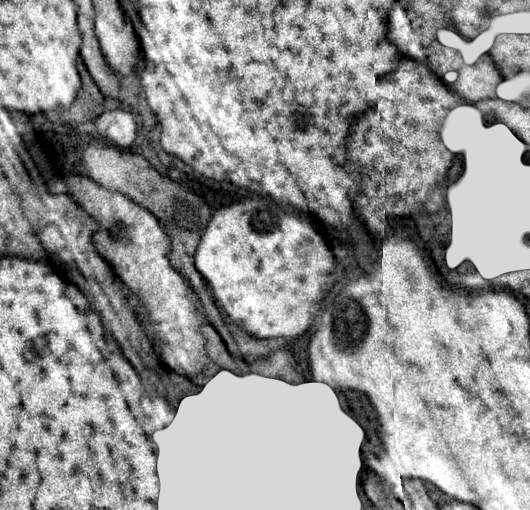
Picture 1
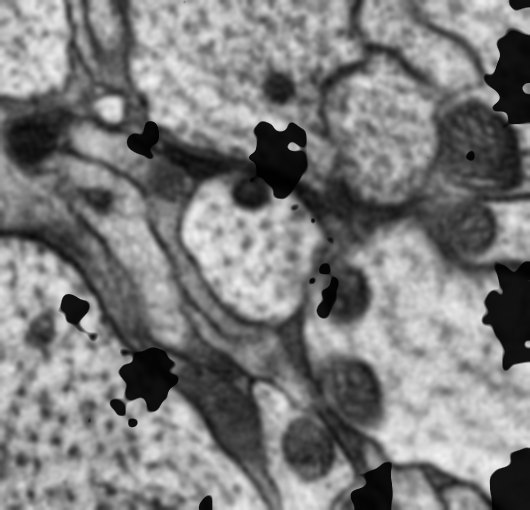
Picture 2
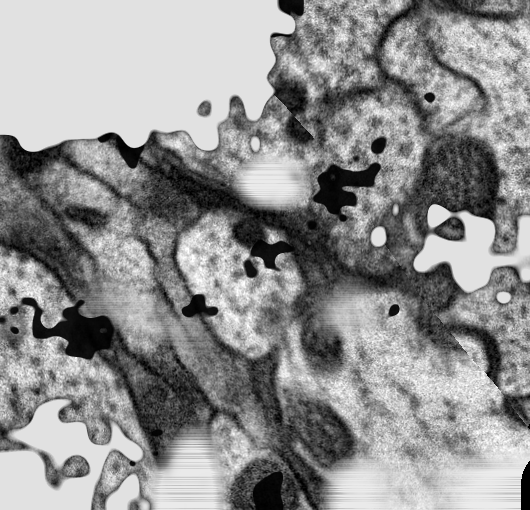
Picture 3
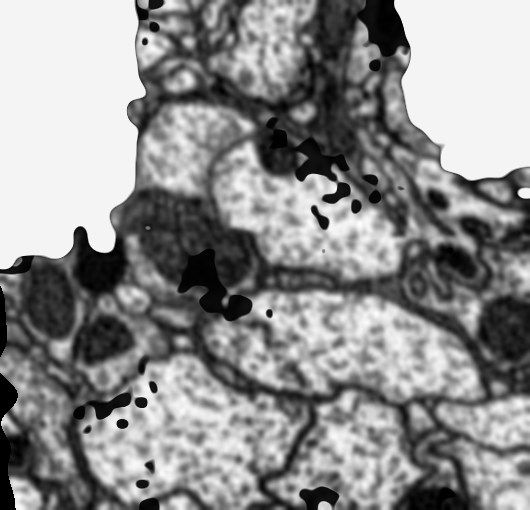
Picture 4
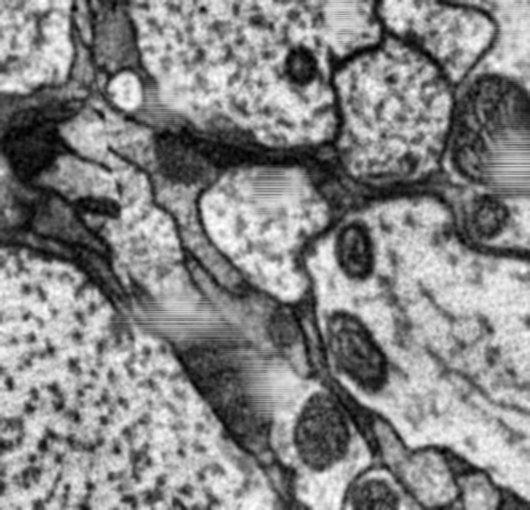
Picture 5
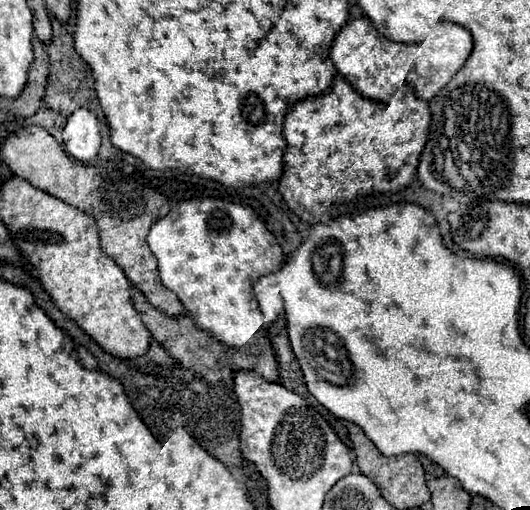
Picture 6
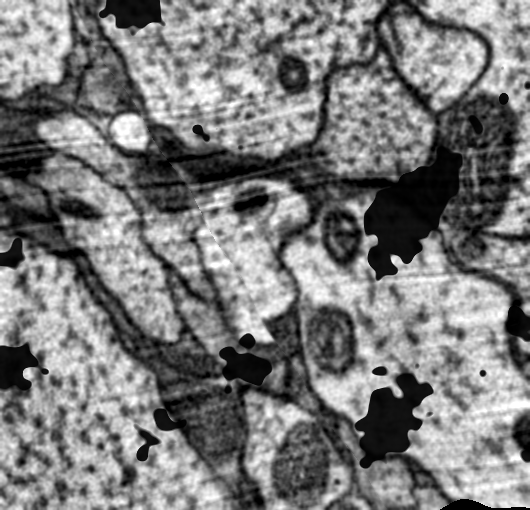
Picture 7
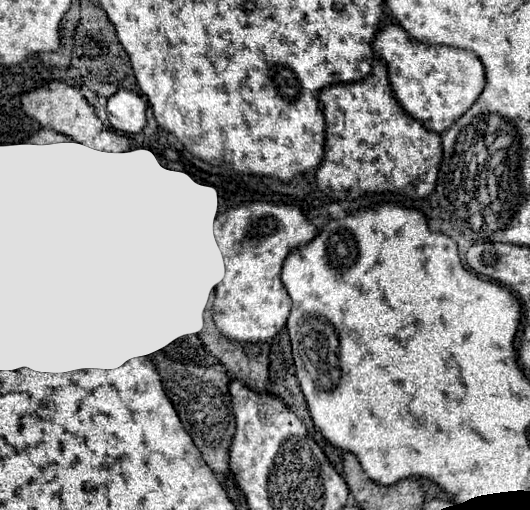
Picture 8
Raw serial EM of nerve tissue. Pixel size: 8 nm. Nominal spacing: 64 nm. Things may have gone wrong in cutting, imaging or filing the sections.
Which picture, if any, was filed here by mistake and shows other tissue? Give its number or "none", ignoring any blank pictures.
4

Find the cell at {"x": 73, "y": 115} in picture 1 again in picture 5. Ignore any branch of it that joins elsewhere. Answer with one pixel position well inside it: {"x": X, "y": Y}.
{"x": 79, "y": 88}

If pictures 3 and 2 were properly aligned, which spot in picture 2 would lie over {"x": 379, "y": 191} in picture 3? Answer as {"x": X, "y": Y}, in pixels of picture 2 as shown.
{"x": 397, "y": 155}

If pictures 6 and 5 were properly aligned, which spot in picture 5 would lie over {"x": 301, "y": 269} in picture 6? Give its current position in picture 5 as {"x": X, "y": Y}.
{"x": 326, "y": 247}

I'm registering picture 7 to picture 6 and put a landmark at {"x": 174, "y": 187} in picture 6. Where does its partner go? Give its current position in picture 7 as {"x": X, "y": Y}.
{"x": 209, "y": 167}

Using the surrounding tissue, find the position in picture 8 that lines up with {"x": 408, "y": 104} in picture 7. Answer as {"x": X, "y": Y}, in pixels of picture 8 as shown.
{"x": 411, "y": 123}

